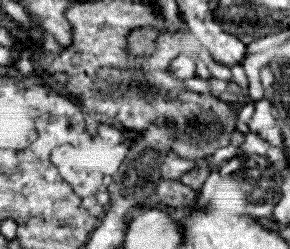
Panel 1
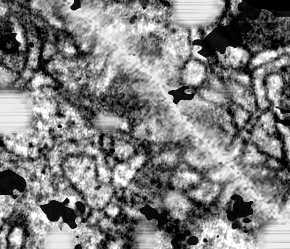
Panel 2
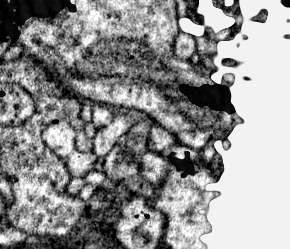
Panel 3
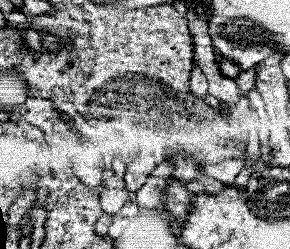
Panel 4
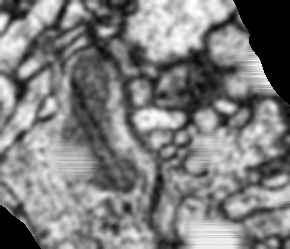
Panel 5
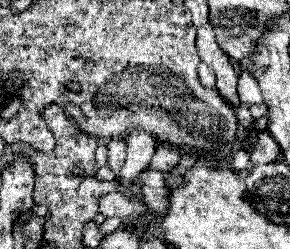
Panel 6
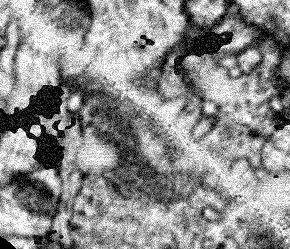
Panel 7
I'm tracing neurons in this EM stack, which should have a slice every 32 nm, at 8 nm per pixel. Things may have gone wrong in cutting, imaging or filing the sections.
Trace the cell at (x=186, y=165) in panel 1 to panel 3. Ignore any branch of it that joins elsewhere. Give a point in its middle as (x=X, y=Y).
(x=161, y=140)

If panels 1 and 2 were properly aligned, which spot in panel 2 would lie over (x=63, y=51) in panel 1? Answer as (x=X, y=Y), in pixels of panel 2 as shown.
(x=82, y=60)

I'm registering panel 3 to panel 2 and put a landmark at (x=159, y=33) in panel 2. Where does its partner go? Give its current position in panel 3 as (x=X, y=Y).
(x=146, y=8)

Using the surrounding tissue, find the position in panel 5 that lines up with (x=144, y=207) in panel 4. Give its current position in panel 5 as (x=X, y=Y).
(x=194, y=96)

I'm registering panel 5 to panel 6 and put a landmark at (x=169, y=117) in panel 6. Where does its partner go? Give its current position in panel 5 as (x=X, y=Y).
(x=102, y=114)

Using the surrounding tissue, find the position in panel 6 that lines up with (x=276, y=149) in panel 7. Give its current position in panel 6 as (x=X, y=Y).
(x=23, y=172)

